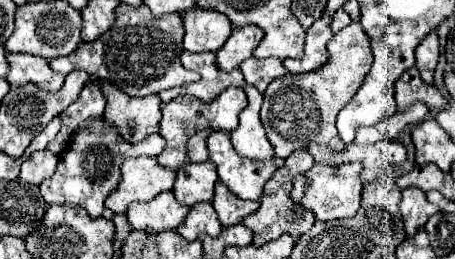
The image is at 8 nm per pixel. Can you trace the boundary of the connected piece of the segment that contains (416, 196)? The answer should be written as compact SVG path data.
M405 188L401 192L399 212L403 216L403 224L405 224L407 236L411 236L411 234L417 234L417 230L421 226L425 226L427 218L437 214L439 208L427 200L423 190L419 190L419 188Z

